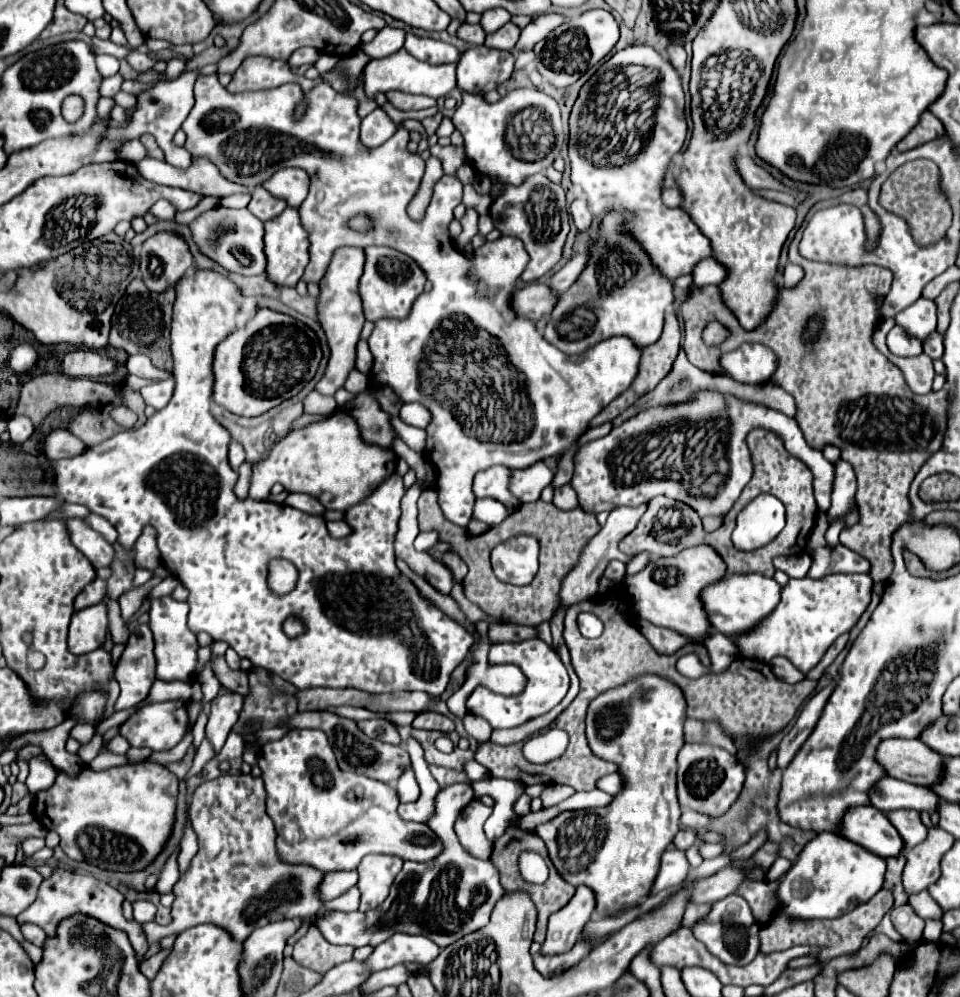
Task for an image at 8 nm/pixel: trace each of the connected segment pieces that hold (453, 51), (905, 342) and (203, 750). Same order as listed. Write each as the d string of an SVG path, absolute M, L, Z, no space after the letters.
M407 32L407 36L405 36L405 50L409 54L413 54L417 60L423 60L429 64L457 62L461 56L461 52L451 44L445 44L445 42L433 40L433 38L421 38L411 32Z
M895 326L895 328L889 330L889 334L887 334L887 346L897 356L923 354L923 344L917 338L909 338L903 332L903 328L899 328L899 326Z
M204 738L198 750L196 751L192 767L186 774L184 781L187 781L190 777L198 774L203 769L203 766L215 755L210 742L207 741L208 740Z

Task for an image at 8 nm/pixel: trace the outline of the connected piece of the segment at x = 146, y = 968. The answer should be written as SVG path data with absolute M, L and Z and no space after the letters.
M157 952L155 956L151 956L151 958L147 958L145 962L141 962L139 964L139 970L141 970L141 974L145 976L145 978L155 978L155 974L157 974L157 970L159 970L159 966L161 966L161 962L163 962L163 958L167 956L167 952Z

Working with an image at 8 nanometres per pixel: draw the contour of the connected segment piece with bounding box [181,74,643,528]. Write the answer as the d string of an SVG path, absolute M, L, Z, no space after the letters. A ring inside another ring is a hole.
M217 74L199 76L195 82L195 94L195 106L181 126L187 134L185 148L193 158L211 158L211 162L215 162L215 166L227 180L243 186L259 186L271 174L285 166L297 166L309 174L311 188L307 194L307 204L303 204L303 210L299 212L303 226L309 230L311 240L311 260L303 272L303 282L319 284L337 248L367 248L373 244L389 246L411 256L433 282L433 290L421 294L415 300L407 318L381 318L375 322L375 330L369 336L369 348L375 358L373 372L369 378L371 384L377 382L391 386L403 402L419 402L431 410L433 420L427 426L425 454L439 472L437 492L439 506L445 518L463 528L467 528L471 514L485 524L501 524L507 518L507 506L491 498L475 502L471 490L473 476L479 470L487 470L495 464L503 464L507 468L527 468L533 462L543 460L561 450L571 450L567 460L573 460L575 440L587 430L589 420L633 384L643 350L635 346L635 342L631 342L631 338L627 336L615 336L597 342L595 346L591 346L591 350L579 356L567 356L559 350L549 350L549 344L543 340L541 334L537 334L533 322L527 318L517 318L509 310L513 284L527 266L527 250L523 250L523 242L511 236L501 236L493 242L487 241L476 249L475 260L469 262L467 256L454 247L447 232L447 226L453 218L453 210L462 202L463 196L463 184L455 176L447 174L435 184L425 218L421 222L411 220L405 208L421 182L423 160L419 158L419 154L411 154L407 150L409 134L405 132L395 132L379 148L363 146L359 140L361 118L357 116L357 100L353 96L341 96L329 84L319 84L309 92L303 92L299 84L283 84L273 90L231 94L225 86L219 84ZM301 104L307 104L307 114L295 118L295 112ZM359 212L369 214L375 220L375 228L367 234L353 232L345 226L345 222ZM527 394L531 394L531 406L535 406L535 430L531 430L531 434L523 438L523 428L529 428L527 422L531 414Z

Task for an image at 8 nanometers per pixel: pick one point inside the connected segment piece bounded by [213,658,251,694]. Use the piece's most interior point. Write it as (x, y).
(237, 680)

